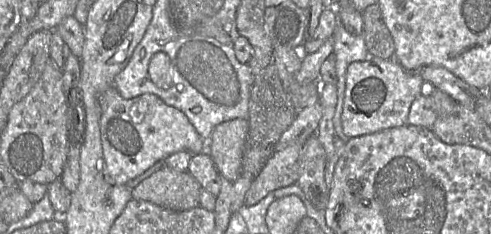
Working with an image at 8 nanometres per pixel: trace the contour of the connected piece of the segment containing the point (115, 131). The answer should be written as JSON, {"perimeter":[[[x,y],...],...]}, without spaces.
{"perimeter":[[[110,86],[100,94],[99,104],[104,176],[110,183],[126,184],[157,161],[176,152],[188,151],[193,155],[206,151],[207,141],[198,134],[187,116],[154,94],[124,99],[114,86]]]}

